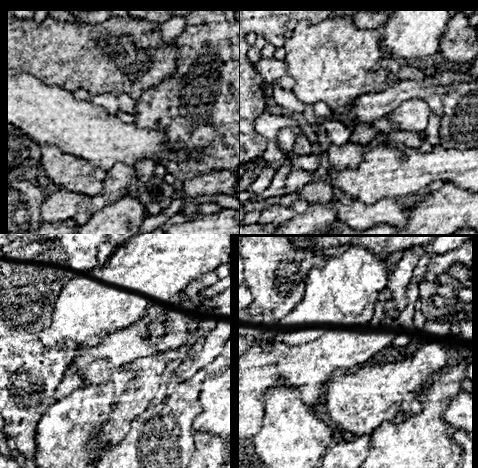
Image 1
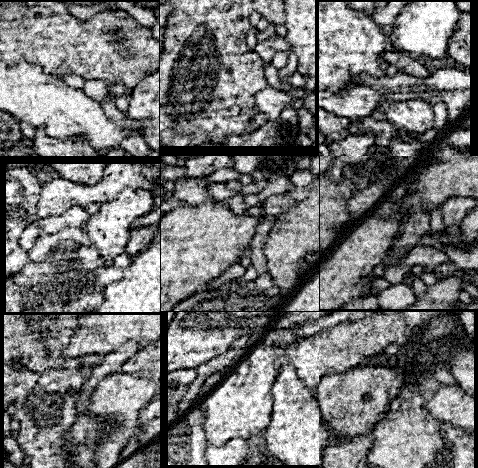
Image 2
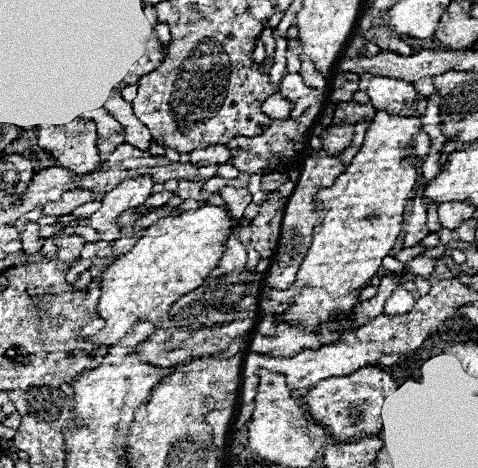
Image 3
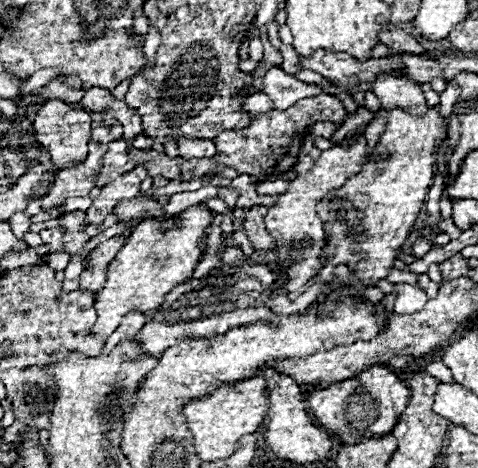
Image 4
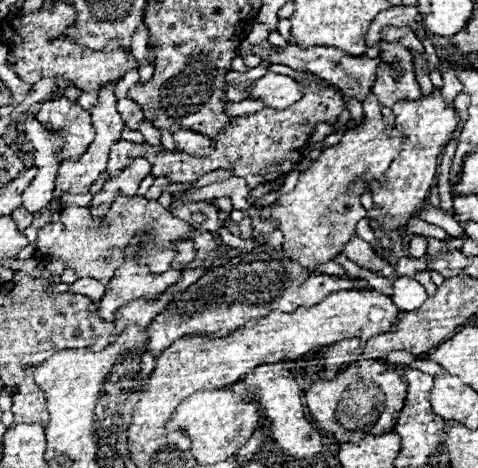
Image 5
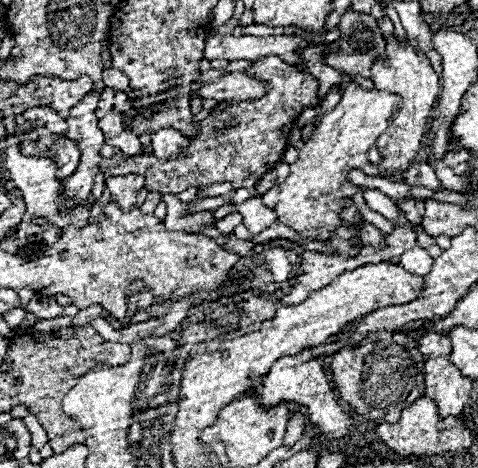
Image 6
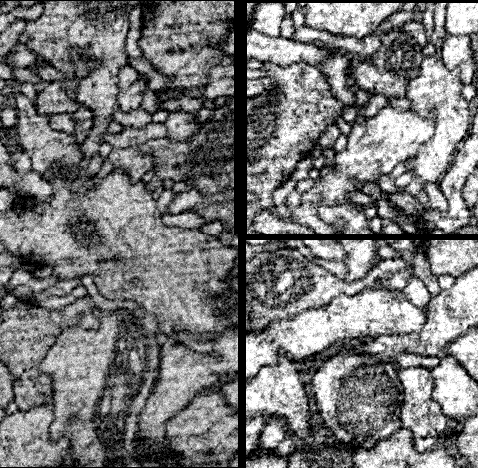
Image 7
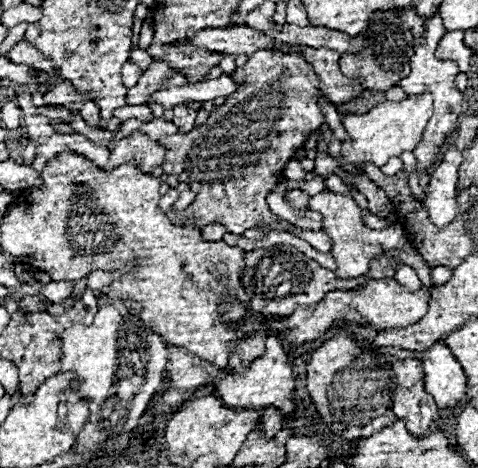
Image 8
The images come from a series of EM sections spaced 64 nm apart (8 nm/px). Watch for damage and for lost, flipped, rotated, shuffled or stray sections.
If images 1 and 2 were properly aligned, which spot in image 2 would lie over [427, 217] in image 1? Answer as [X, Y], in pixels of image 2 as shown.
[420, 184]

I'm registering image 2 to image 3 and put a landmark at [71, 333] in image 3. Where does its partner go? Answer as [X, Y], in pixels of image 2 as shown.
[73, 340]

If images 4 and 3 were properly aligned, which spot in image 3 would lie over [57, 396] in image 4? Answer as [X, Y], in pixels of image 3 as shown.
[65, 399]

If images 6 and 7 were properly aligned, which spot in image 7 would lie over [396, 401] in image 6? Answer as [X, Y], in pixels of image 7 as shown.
[370, 431]

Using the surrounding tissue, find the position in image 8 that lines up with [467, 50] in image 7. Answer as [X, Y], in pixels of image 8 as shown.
[460, 47]

